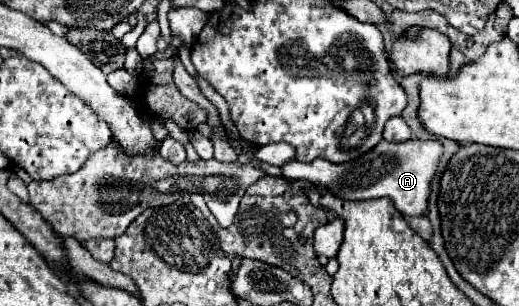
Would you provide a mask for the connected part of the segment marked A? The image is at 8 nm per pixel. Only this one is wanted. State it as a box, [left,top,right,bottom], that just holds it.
[285,139,443,215]

